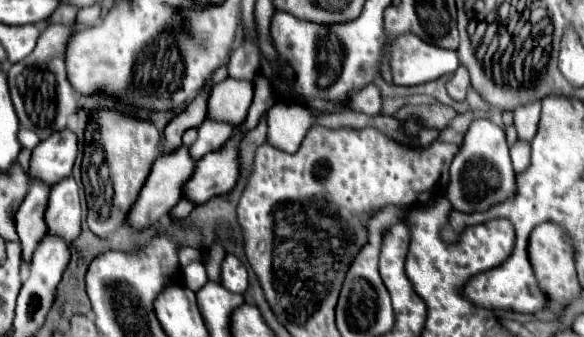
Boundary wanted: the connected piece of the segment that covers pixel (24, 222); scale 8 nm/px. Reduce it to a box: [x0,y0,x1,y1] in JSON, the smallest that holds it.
[16,180,50,262]

